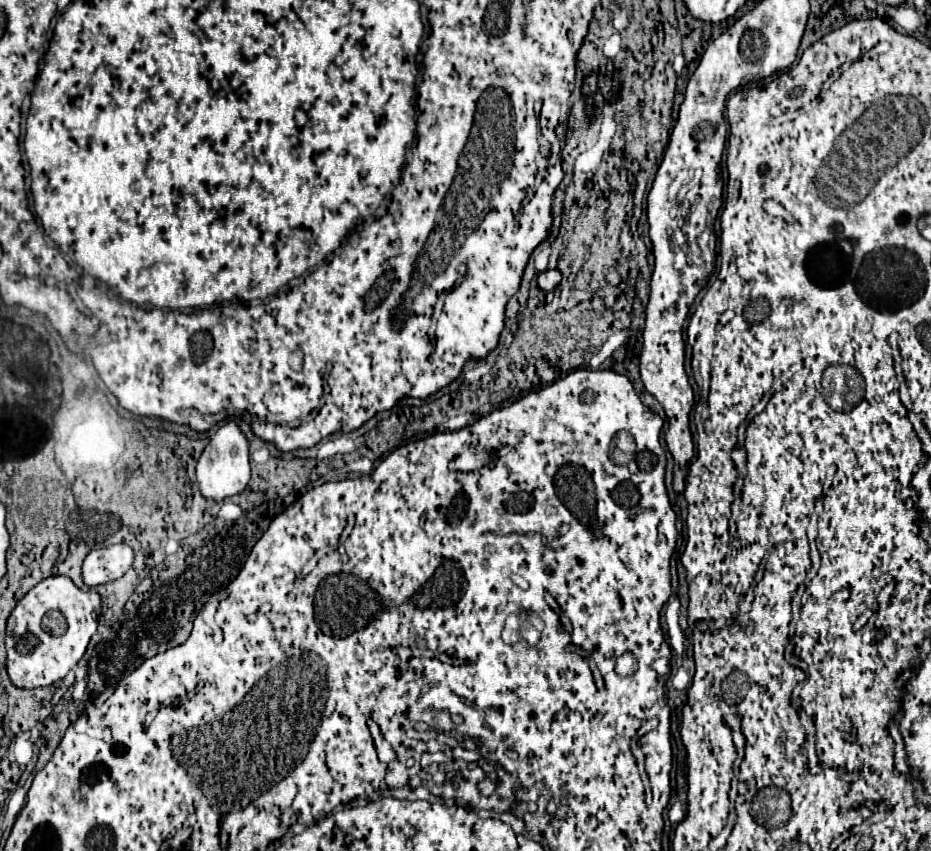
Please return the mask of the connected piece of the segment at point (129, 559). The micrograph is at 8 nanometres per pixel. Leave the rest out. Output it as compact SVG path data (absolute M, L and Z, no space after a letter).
M125 543L91 551L83 561L83 583L97 587L125 575L133 563L133 549Z

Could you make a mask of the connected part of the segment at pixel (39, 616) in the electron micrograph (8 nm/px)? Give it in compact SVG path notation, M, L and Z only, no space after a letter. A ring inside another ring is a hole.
M47 577L37 583L13 609L7 621L7 671L13 685L23 689L47 687L61 681L83 657L91 635L97 631L101 597L81 591L69 577ZM59 611L63 619L49 619Z

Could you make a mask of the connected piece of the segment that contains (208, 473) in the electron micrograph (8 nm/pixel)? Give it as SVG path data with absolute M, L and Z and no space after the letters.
M233 421L219 427L217 433L213 433L211 441L207 443L207 447L197 463L197 483L199 483L201 495L205 499L213 499L213 501L223 501L227 497L233 497L247 487L247 483L249 483L249 447L247 447L245 435Z

